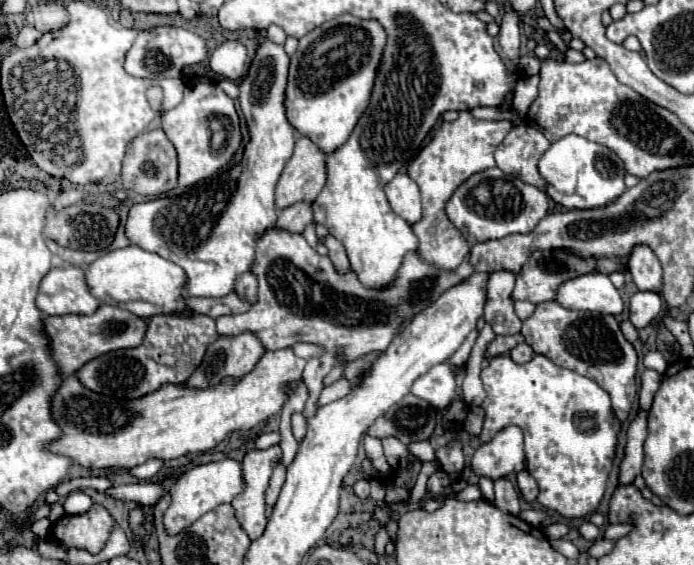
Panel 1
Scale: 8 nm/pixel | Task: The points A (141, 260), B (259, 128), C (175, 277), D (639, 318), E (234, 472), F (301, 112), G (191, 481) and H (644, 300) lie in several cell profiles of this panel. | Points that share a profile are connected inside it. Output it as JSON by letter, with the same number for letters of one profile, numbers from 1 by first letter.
{"A":1,"B":2,"C":1,"D":3,"E":4,"F":5,"G":4,"H":3}

